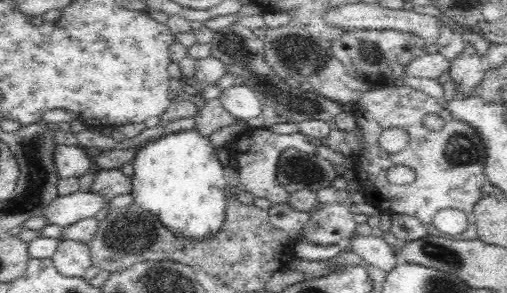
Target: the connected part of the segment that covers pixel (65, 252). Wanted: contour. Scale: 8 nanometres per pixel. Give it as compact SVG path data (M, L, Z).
M75 239L59 240L58 248L52 257L56 269L68 277L83 276L85 271L93 264L88 243Z

